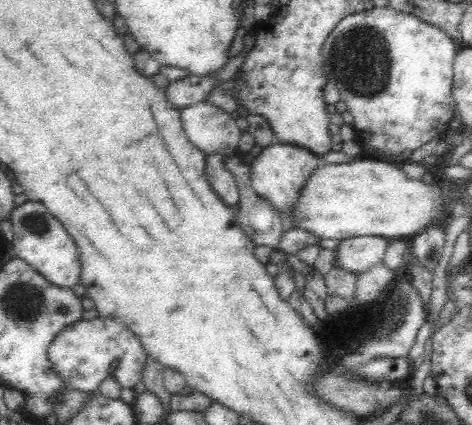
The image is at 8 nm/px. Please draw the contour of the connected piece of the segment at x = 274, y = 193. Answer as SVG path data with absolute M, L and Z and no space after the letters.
M280 141L269 144L263 149L251 165L252 187L256 194L264 197L276 207L276 211L280 213L281 224L284 223L284 232L286 232L286 230L295 228L291 219L291 210L297 201L300 189L321 161L319 156L306 148Z

